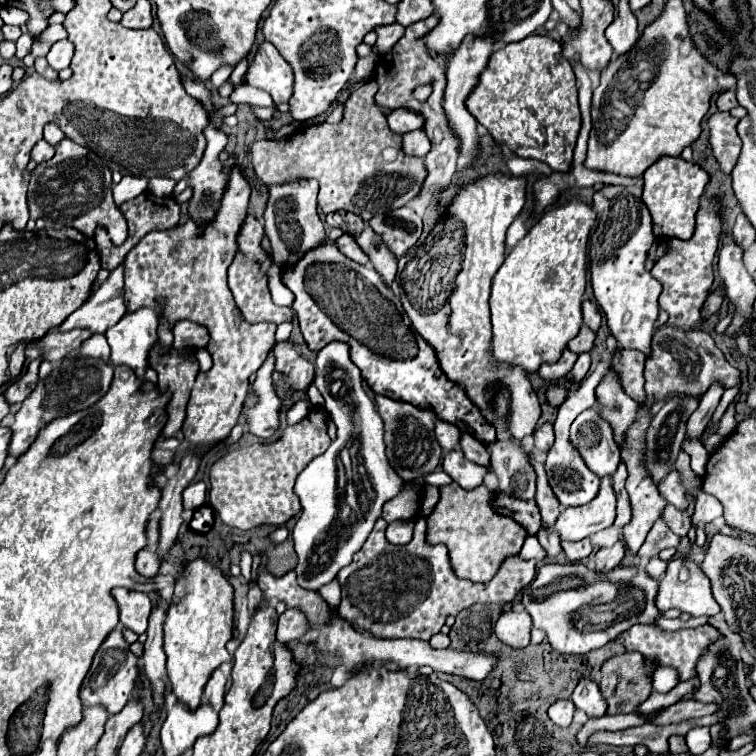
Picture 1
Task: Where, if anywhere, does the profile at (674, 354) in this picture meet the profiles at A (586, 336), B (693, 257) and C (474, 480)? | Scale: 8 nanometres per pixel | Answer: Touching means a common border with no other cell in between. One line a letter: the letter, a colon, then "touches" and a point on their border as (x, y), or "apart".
A: apart
B: touches (681, 327)
C: apart

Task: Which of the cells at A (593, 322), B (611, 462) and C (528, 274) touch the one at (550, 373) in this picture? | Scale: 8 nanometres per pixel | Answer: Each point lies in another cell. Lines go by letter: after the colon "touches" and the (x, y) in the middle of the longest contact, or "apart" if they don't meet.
A: apart
B: apart
C: touches (551, 362)

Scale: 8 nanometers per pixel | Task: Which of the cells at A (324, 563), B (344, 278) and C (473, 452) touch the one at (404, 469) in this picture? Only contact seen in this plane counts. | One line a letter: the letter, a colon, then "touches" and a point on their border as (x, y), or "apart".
A: touches (384, 443)
B: touches (409, 403)
C: apart

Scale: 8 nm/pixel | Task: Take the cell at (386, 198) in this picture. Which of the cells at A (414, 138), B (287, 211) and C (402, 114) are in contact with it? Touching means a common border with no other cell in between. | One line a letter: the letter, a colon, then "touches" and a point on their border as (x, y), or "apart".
A: touches (405, 152)
B: touches (303, 178)
C: touches (389, 126)

